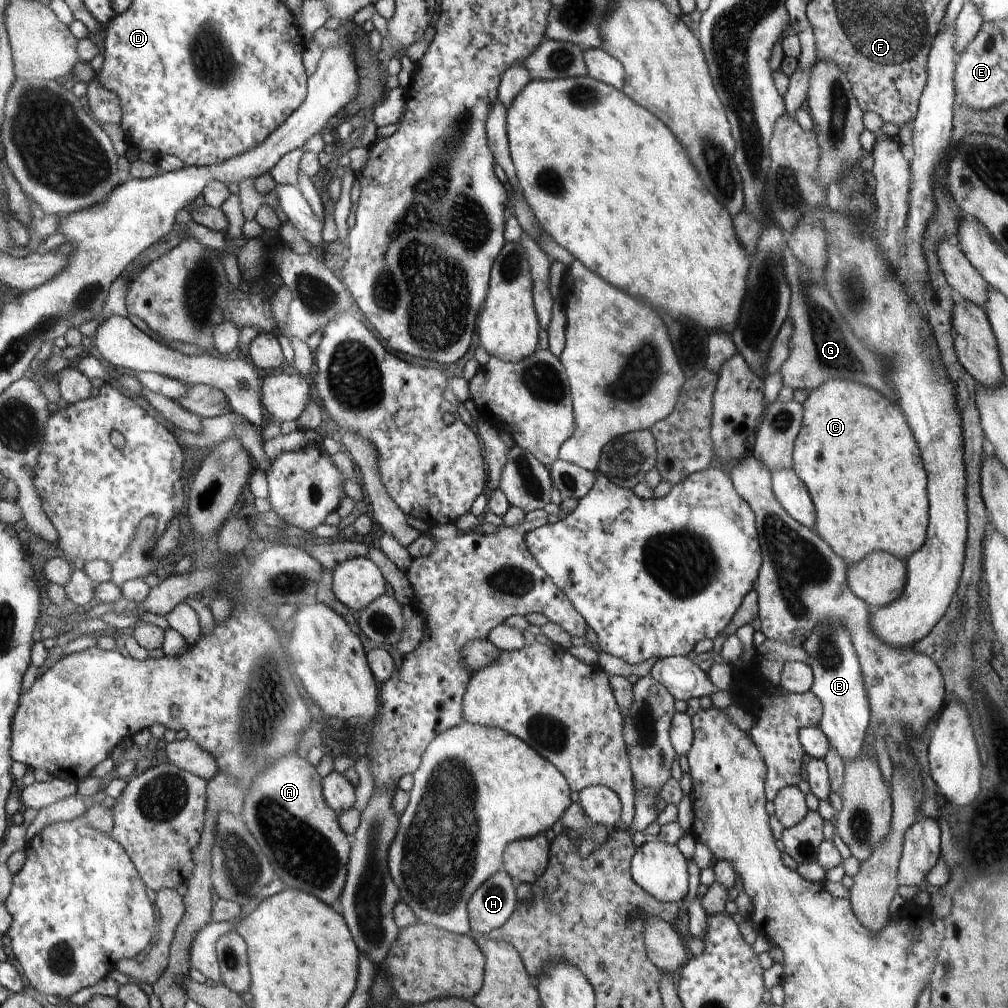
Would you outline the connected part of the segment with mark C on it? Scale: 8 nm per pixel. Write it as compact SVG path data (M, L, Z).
M834 378L827 380L818 389L809 392L808 398L802 403L803 405L803 428L800 429L799 436L795 440L794 448L794 469L804 481L804 486L811 493L811 498L816 498L815 510L818 518L814 530L823 538L835 551L840 554L840 558L846 560L848 566L862 558L866 558L870 552L888 552L888 554L896 554L896 558L908 559L910 554L918 552L922 548L926 540L926 526L928 526L928 498L926 498L926 472L922 468L922 460L920 460L920 452L916 448L912 430L908 428L898 404L888 398L884 398L884 394L874 390L866 384L858 382L850 382L844 378Z

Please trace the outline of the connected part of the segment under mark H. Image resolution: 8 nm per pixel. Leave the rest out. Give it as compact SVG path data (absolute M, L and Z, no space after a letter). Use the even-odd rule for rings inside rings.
M502 870L478 887L467 906L471 932L488 935L514 916L519 908L519 895L514 892L510 875Z

